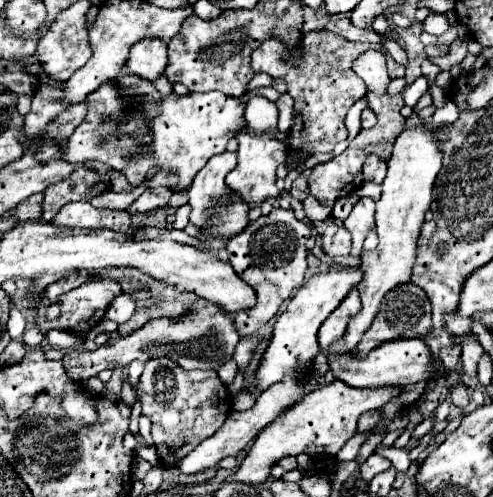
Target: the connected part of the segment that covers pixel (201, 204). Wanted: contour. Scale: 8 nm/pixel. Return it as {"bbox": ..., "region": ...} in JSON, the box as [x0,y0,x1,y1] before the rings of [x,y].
{"bbox":[188,152,250,240],"region":[[[224,152],[216,158],[210,158],[206,162],[206,166],[196,174],[192,186],[188,188],[188,196],[190,196],[190,206],[192,206],[192,214],[190,214],[190,222],[194,226],[198,226],[200,230],[204,230],[206,236],[214,238],[214,240],[230,240],[232,236],[240,234],[246,226],[248,226],[248,212],[250,206],[232,190],[228,190],[224,178],[236,166],[236,152]]]}

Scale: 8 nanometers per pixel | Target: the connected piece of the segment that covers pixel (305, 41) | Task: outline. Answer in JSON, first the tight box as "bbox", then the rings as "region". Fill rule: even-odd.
{"bbox":[252,30,404,154],"region":[[[318,30],[318,32],[302,32],[300,36],[300,62],[296,66],[288,66],[284,58],[288,58],[288,46],[280,42],[280,38],[268,38],[268,42],[260,44],[258,50],[252,54],[252,72],[266,72],[274,80],[286,82],[286,92],[294,98],[294,124],[288,134],[288,150],[300,152],[300,154],[320,154],[320,152],[332,152],[334,146],[342,140],[346,140],[348,132],[344,126],[346,112],[352,104],[356,104],[364,94],[366,86],[362,78],[352,72],[352,62],[364,54],[366,50],[380,50],[386,56],[388,62],[388,76],[390,78],[402,78],[404,66],[394,62],[394,58],[388,54],[388,50],[382,44],[358,44],[348,42],[332,32]]]}

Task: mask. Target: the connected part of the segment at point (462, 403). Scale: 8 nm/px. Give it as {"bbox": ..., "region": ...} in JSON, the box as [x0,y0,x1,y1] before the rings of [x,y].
{"bbox":[450,384,470,408],"region":[[[456,384],[450,388],[450,400],[456,408],[466,408],[468,402],[470,402],[470,394],[468,394],[468,388],[464,384]]]}

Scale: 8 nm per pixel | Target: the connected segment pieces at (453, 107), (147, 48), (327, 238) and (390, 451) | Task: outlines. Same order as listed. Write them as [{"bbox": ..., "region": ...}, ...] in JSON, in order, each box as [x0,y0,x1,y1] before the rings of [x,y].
[{"bbox":[424,99,460,128],"region":[[[449,99],[441,108],[437,108],[432,120],[424,124],[424,128],[436,128],[439,125],[447,125],[455,122],[459,117],[460,111],[455,102]]]},{"bbox":[126,40,168,80],"region":[[[142,40],[136,42],[136,46],[132,46],[130,50],[130,58],[126,62],[126,70],[130,74],[136,74],[144,80],[156,80],[158,76],[164,74],[168,64],[168,56],[166,56],[166,44],[160,40]]]},{"bbox":[316,224,350,258],"region":[[[316,224],[316,230],[322,240],[322,250],[326,256],[338,258],[350,254],[350,234],[344,226],[336,224]]]},{"bbox":[375,446,412,472],"region":[[[377,446],[375,453],[388,458],[397,472],[406,472],[412,463],[409,452],[404,448],[396,449],[386,446]]]}]

